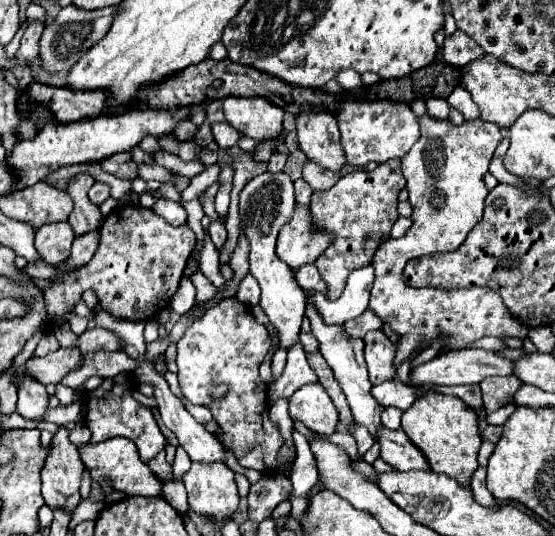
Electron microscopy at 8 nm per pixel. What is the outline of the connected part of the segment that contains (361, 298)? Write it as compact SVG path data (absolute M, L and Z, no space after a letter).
M364 266L348 276L348 284L340 298L328 300L320 292L314 296L316 306L324 318L326 324L344 324L346 320L352 320L368 310L368 298L372 290L374 272L372 266Z

